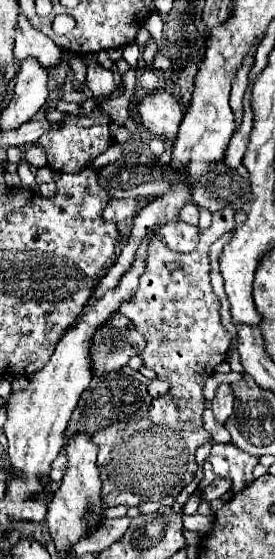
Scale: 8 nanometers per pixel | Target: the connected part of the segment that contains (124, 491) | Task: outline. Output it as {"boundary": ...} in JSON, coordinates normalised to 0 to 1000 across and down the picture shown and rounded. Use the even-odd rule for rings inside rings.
{"boundary":[[[804,374],[775,381],[775,395],[760,410],[724,410],[724,438],[695,453],[644,453],[607,445],[585,424],[564,424],[542,438],[535,456],[535,481],[513,492],[498,524],[455,538],[433,549],[433,560],[455,564],[498,592],[520,596],[535,606],[535,621],[513,631],[527,639],[527,653],[571,667],[578,678],[615,682],[615,703],[564,714],[535,739],[469,746],[462,753],[418,753],[418,760],[396,760],[389,767],[360,767],[345,775],[345,792],[360,796],[360,853],[375,860],[375,900],[389,907],[462,903],[498,907],[527,896],[585,896],[593,889],[644,889],[673,868],[687,868],[709,853],[716,828],[709,828],[709,807],[767,789],[767,778],[738,767],[738,735],[745,735],[745,714],[738,714],[738,689],[753,674],[775,667],[775,660],[818,646],[825,628],[840,621],[840,599],[804,581],[796,564],[796,535],[767,513],[767,463],[760,463],[760,438],[775,438],[796,424],[855,410],[855,377],[847,374]],[[615,467],[651,467],[658,481],[629,485],[607,478]]]}

